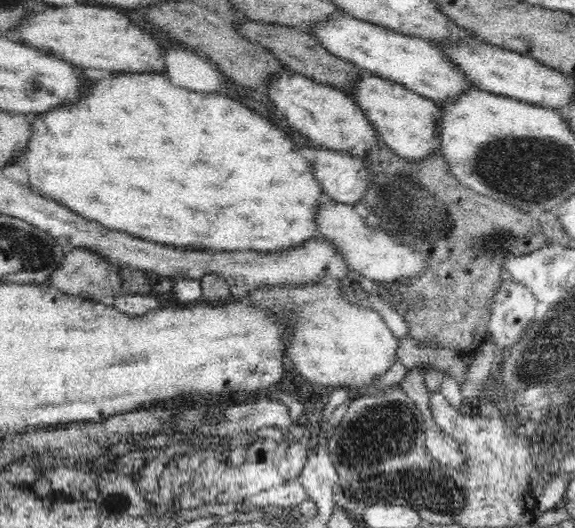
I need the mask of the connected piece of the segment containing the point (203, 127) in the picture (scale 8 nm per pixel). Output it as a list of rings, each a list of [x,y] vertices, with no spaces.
[[[119,71],[98,73],[93,81],[91,92],[80,101],[67,106],[58,106],[44,114],[30,115],[32,137],[23,156],[19,157],[18,165],[27,170],[29,186],[39,194],[55,199],[62,206],[66,206],[76,214],[90,221],[98,221],[104,227],[120,229],[130,235],[138,235],[148,241],[186,247],[192,251],[238,251],[238,249],[252,249],[252,251],[278,251],[286,247],[298,247],[312,240],[322,238],[320,231],[316,231],[316,209],[324,199],[322,185],[316,181],[312,163],[298,153],[294,139],[280,127],[268,121],[265,107],[258,107],[251,103],[234,100],[225,93],[202,93],[185,87],[178,87],[171,83],[165,74],[126,74]]]

